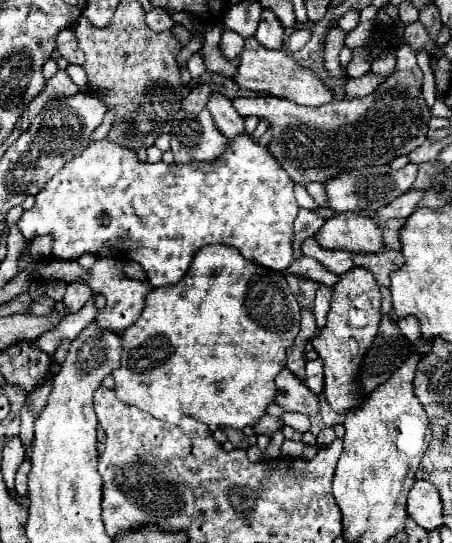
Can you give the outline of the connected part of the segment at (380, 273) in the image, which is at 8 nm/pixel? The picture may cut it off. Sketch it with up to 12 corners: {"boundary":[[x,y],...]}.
{"boundary":[[385,245],[379,255],[353,255],[357,267],[371,271],[389,287],[389,273],[401,267],[401,253]]}

